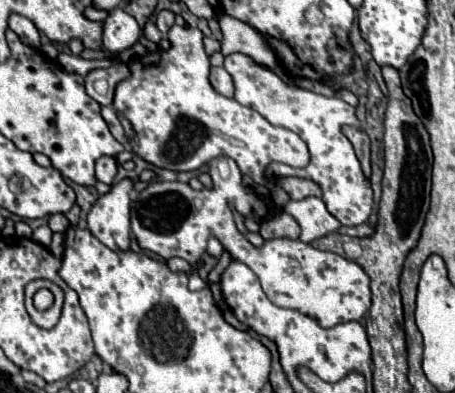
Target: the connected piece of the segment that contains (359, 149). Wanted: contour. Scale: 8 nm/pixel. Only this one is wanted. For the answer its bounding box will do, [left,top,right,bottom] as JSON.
[341,126,371,178]

